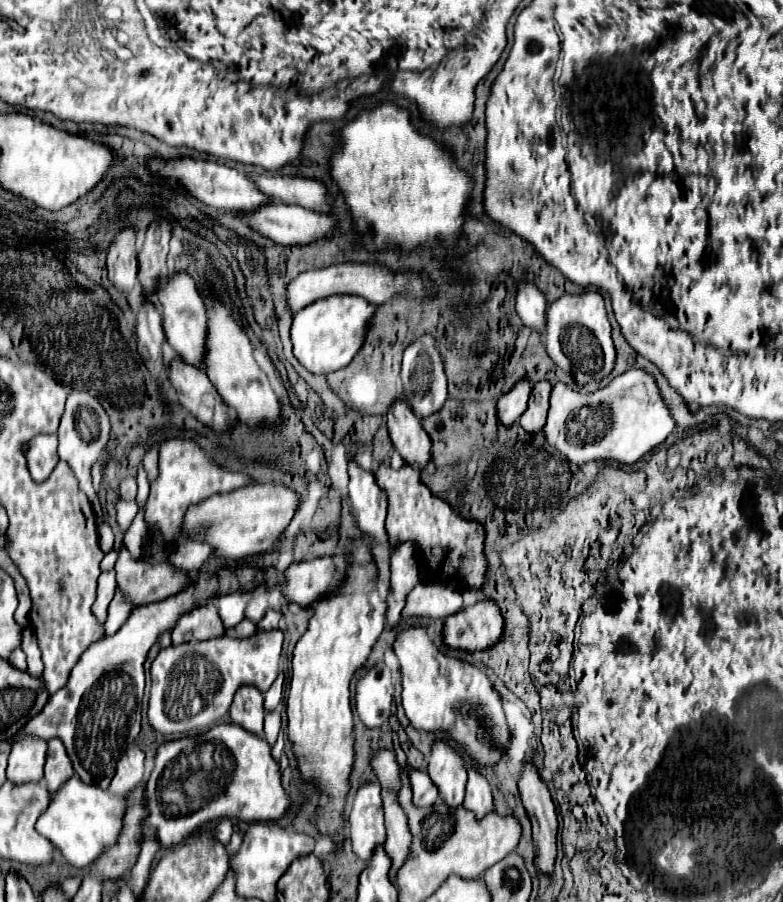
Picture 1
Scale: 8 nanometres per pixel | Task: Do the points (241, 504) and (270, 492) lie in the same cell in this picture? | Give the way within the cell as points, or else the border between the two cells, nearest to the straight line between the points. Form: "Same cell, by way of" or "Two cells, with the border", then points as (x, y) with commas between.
Same cell, by way of (262, 505)

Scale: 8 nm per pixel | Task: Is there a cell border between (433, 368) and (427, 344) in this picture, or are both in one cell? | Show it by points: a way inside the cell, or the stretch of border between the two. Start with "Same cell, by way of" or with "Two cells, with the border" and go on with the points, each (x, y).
Same cell, by way of (425, 361)

